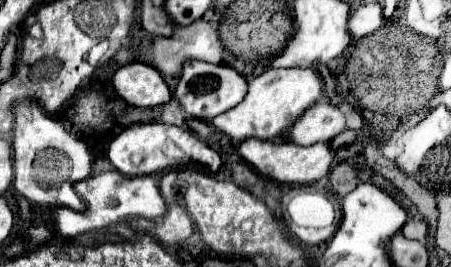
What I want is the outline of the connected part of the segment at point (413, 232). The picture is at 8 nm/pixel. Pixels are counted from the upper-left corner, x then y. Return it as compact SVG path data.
M409 220L403 228L401 228L401 234L405 238L411 238L411 240L425 240L427 236L427 222L425 220Z

